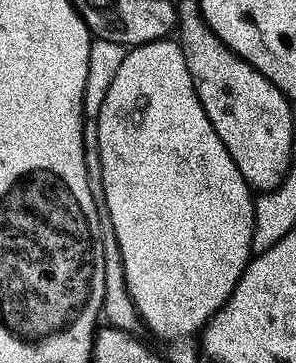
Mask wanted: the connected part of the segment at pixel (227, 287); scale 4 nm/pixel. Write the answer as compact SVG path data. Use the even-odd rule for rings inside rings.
M170 38L141 44L126 52L121 67L113 76L113 81L105 93L101 104L98 124L98 148L101 157L102 184L105 193L105 219L116 234L120 246L121 261L124 265L124 281L129 297L135 306L142 326L148 327L159 339L166 341L187 341L198 336L213 316L221 310L227 298L233 293L239 278L243 276L249 260L252 258L251 238L255 224L255 199L245 177L241 175L229 151L222 144L217 130L210 124L209 117L202 107L190 77L190 69L185 63L185 55L178 42Z

